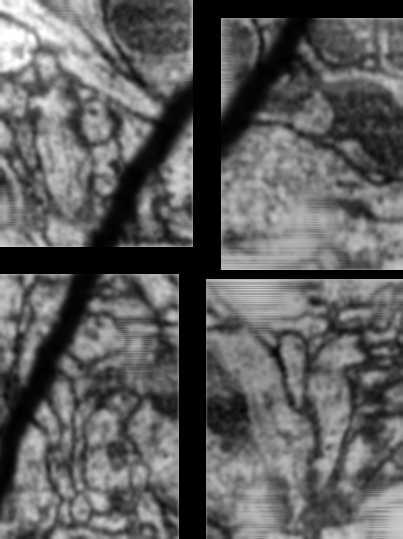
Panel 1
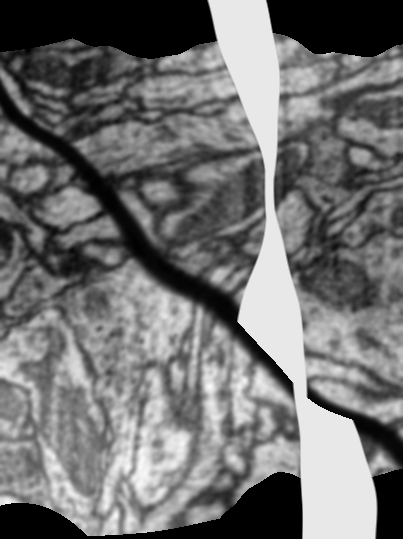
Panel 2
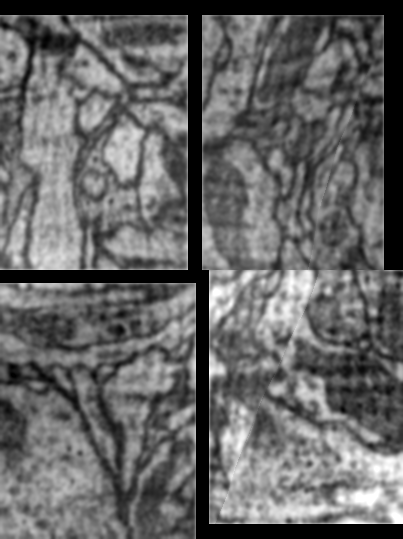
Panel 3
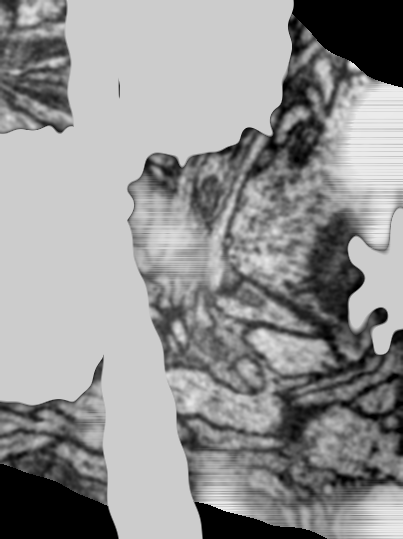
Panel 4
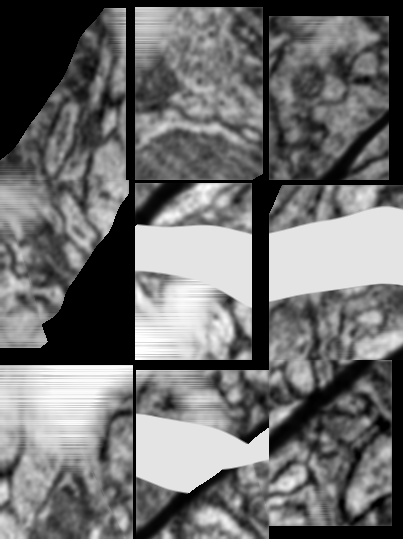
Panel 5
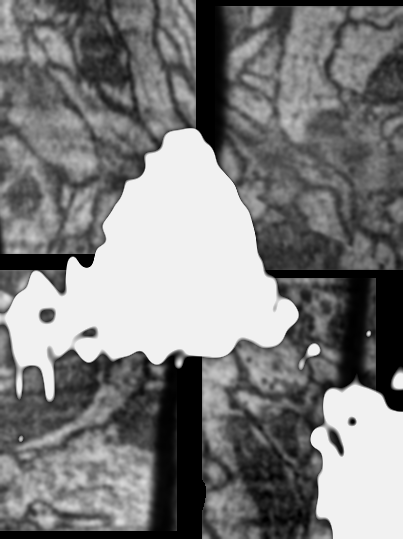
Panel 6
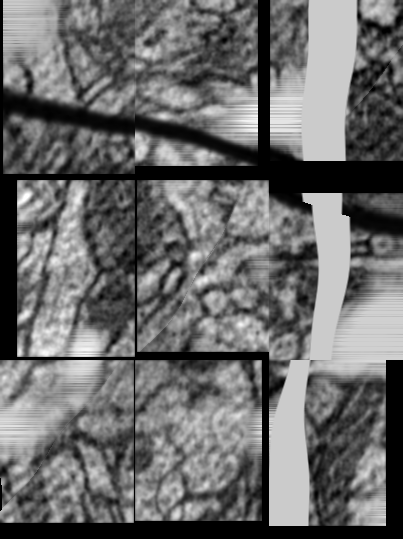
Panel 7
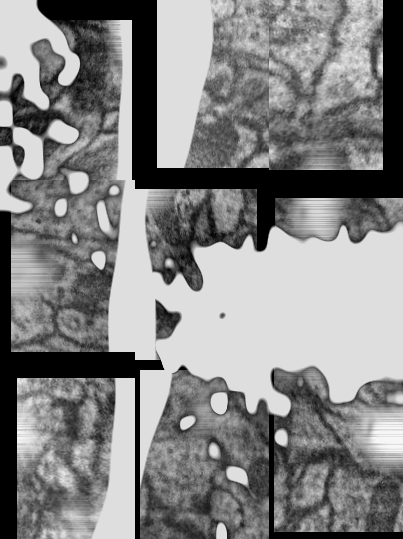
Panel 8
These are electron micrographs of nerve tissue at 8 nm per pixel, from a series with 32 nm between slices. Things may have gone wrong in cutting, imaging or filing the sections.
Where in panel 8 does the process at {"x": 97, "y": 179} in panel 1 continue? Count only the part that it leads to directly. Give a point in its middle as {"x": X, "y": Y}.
{"x": 251, "y": 219}

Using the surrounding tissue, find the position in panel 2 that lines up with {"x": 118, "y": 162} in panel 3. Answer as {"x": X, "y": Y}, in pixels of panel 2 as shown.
{"x": 87, "y": 200}

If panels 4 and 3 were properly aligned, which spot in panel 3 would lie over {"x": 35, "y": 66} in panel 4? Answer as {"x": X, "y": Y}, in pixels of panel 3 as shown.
{"x": 152, "y": 463}

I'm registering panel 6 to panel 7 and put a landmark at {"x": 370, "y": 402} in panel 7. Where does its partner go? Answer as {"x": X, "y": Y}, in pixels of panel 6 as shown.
{"x": 241, "y": 440}

